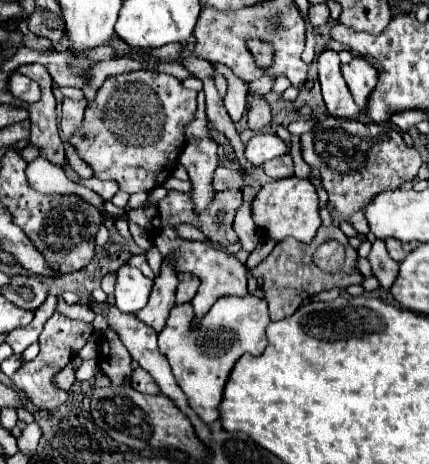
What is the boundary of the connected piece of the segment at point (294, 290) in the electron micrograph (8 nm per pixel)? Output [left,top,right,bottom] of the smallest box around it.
[252,225,364,321]

